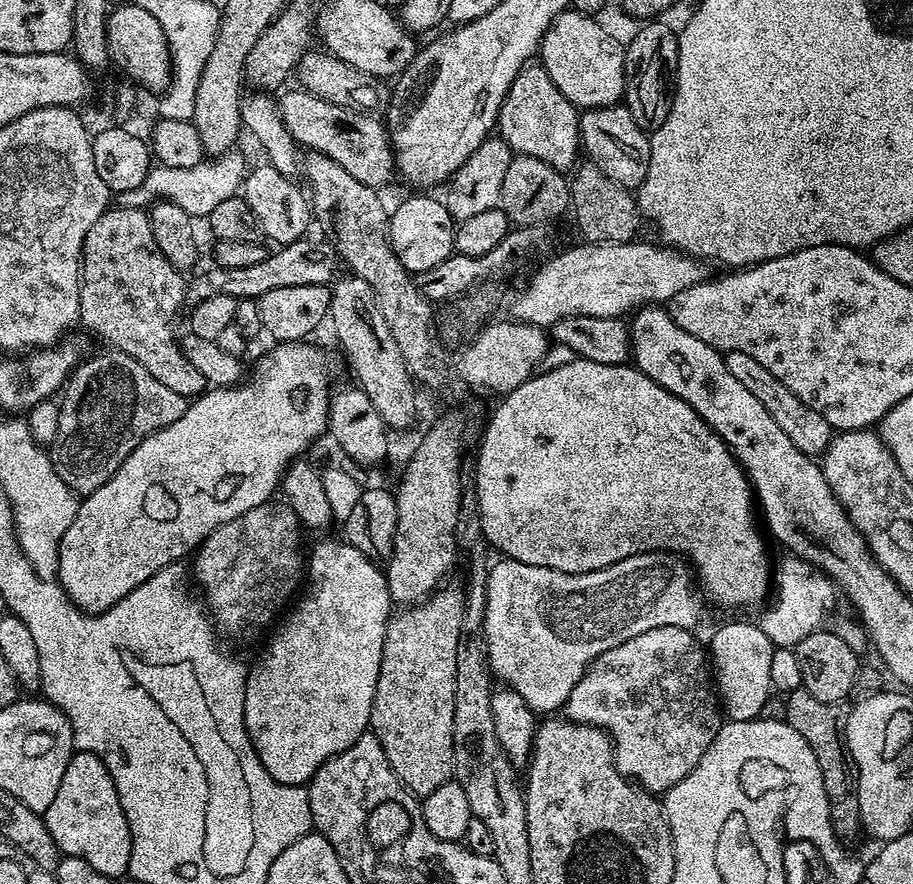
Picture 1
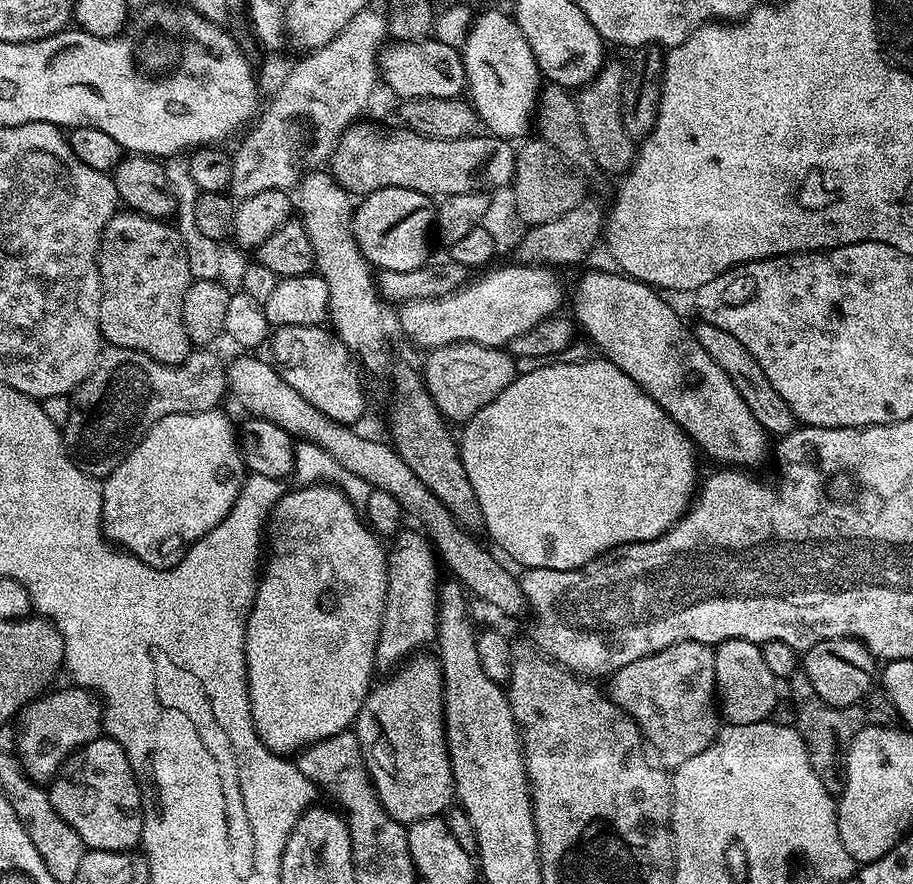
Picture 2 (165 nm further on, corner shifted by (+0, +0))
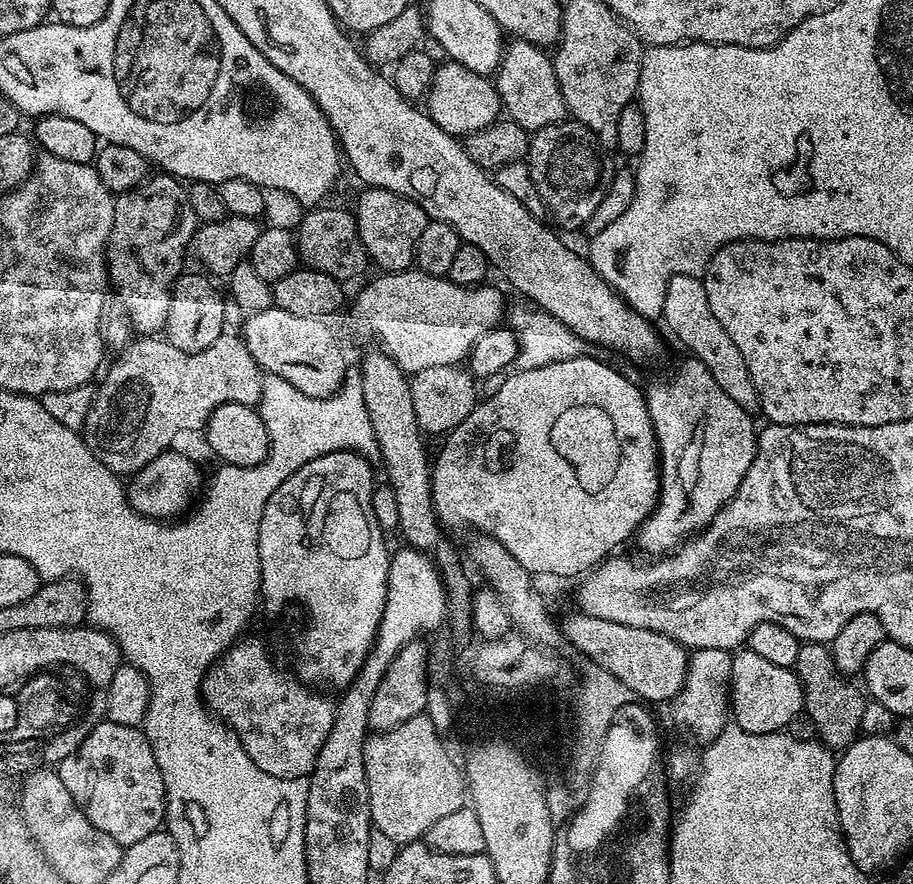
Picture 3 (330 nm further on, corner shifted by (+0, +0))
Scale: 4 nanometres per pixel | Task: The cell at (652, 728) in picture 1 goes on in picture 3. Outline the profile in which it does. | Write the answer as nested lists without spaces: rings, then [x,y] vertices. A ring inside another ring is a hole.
[[[697,648],[688,657],[686,679],[671,701],[672,716],[688,732],[710,742],[730,722],[733,655],[724,648]]]

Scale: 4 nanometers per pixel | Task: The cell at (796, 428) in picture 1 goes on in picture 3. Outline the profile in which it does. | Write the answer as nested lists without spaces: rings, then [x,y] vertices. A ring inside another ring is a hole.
[[[676,276],[666,286],[666,302],[662,320],[668,323],[668,328],[689,348],[691,355],[700,360],[714,374],[714,382],[738,402],[746,411],[757,411],[760,396],[756,392],[754,382],[750,378],[750,370],[746,370],[746,358],[742,358],[738,346],[730,334],[722,327],[722,322],[714,318],[714,310],[710,310],[710,298],[706,298],[706,286],[700,276]]]

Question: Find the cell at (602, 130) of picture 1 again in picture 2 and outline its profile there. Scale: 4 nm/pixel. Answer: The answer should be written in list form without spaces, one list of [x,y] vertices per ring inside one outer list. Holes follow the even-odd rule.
[[[605,63],[599,74],[579,89],[576,96],[578,114],[582,118],[582,130],[586,130],[588,151],[591,152],[595,167],[604,172],[627,173],[636,158],[637,145],[626,134],[626,126],[622,126],[622,90],[626,75],[625,65]]]

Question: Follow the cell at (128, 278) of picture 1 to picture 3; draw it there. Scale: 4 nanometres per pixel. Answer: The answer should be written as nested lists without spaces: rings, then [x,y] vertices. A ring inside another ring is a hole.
[[[152,174],[144,183],[132,188],[129,192],[121,192],[115,197],[114,222],[110,226],[106,263],[108,278],[114,292],[120,295],[123,315],[127,316],[136,334],[163,333],[166,314],[170,314],[170,298],[176,279],[185,271],[184,248],[192,243],[196,235],[198,221],[194,210],[190,210],[188,189],[177,177],[167,174]]]

